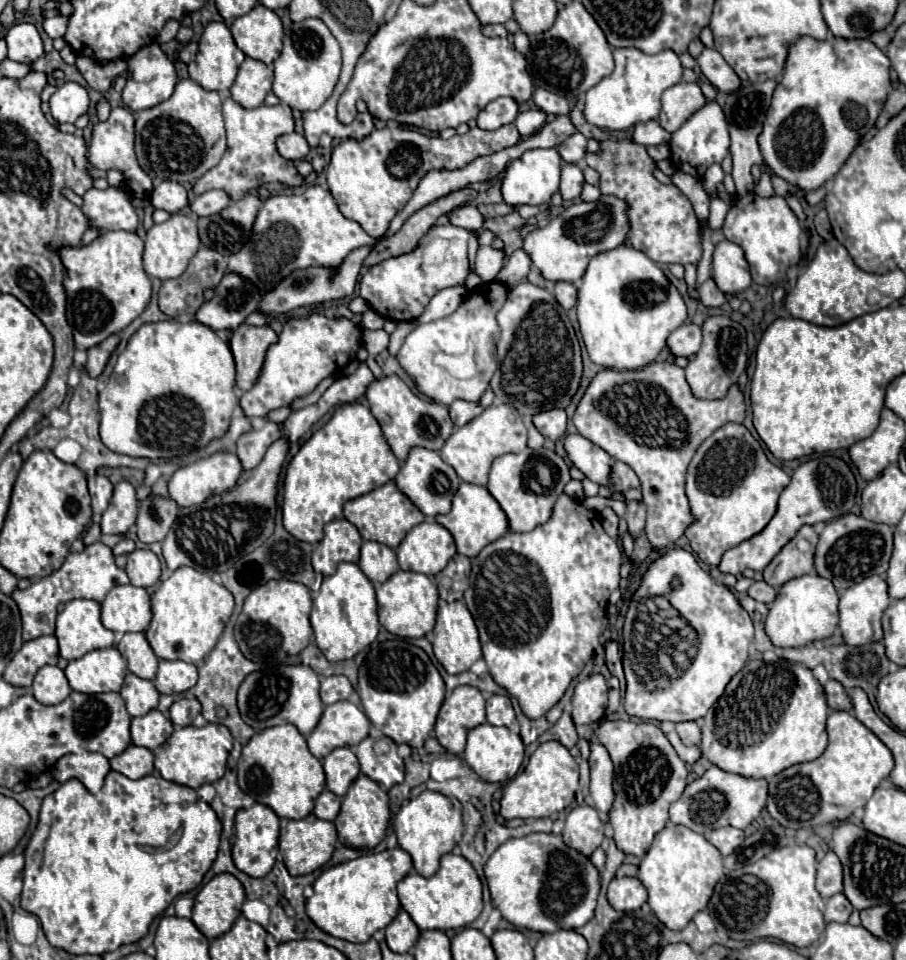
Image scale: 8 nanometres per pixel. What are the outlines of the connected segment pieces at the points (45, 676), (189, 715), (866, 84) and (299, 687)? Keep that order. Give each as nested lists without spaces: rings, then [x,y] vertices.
[[[44,666],[38,670],[32,684],[32,694],[40,704],[60,704],[70,692],[72,688],[64,676],[64,670],[58,666]]]
[[[194,696],[180,698],[170,708],[170,720],[178,726],[190,726],[198,714],[200,714],[200,702]]]
[[[800,38],[790,46],[790,54],[784,68],[784,78],[778,82],[772,104],[766,112],[764,130],[760,134],[760,150],[766,166],[788,184],[812,192],[826,180],[834,178],[852,150],[860,144],[862,132],[874,128],[876,118],[886,102],[890,90],[890,60],[870,40],[844,40],[844,38]]]
[[[296,664],[296,666],[266,668],[248,674],[248,678],[242,682],[238,690],[238,708],[242,720],[254,730],[264,730],[280,722],[290,722],[300,730],[300,734],[308,736],[316,728],[324,710],[318,688],[320,688],[320,676],[310,666]]]

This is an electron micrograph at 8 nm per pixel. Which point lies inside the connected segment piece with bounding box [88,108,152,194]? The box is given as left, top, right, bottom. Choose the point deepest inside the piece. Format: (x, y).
(112, 144)

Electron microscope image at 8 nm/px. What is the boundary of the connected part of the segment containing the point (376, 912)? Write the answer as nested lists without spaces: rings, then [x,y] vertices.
[[[400,846],[332,866],[314,882],[314,894],[306,900],[306,914],[330,936],[348,942],[366,942],[376,930],[386,928],[394,920],[394,914],[398,914],[400,902],[396,896],[396,884],[410,872],[412,858]]]

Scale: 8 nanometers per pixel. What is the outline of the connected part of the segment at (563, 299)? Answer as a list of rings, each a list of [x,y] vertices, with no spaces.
[[[558,282],[554,288],[554,296],[562,308],[572,308],[576,304],[576,288],[570,282]]]

